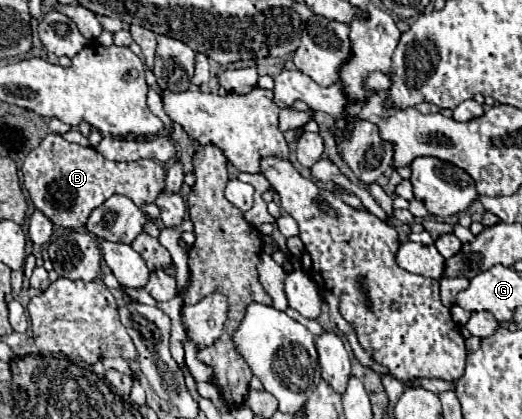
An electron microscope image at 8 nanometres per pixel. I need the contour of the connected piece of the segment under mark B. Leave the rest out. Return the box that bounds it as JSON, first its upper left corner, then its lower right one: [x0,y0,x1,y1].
[23,133,165,229]

